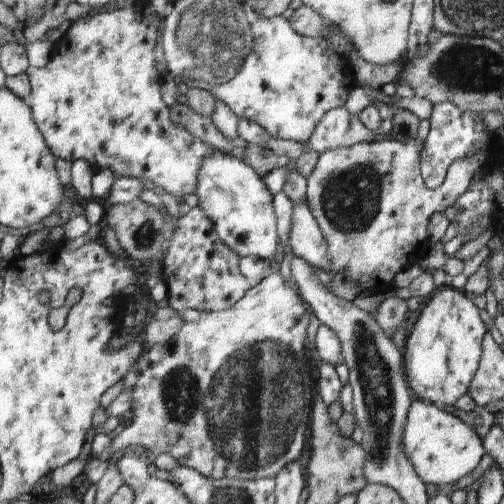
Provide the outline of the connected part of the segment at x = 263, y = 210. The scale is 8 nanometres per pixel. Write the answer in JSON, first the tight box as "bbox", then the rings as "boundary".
{"bbox":[194,151,279,261],"boundary":[[[213,151],[201,160],[198,169],[197,181],[194,194],[198,196],[198,206],[204,211],[204,214],[210,219],[214,232],[219,239],[238,257],[255,256],[262,260],[270,261],[276,252],[276,245],[279,242],[277,234],[276,218],[272,207],[273,195],[268,191],[264,184],[263,177],[244,160],[237,156]]]}

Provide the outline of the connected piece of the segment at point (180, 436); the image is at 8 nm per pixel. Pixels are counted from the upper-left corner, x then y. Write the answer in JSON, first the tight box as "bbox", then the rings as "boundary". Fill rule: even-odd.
{"bbox":[107,272,315,481],"boundary":[[[279,272],[266,275],[256,286],[250,287],[236,304],[223,311],[200,313],[198,320],[182,323],[179,331],[171,340],[164,344],[150,345],[136,359],[134,366],[123,380],[123,391],[131,396],[132,418],[127,421],[125,429],[113,439],[107,455],[118,456],[131,448],[152,452],[157,457],[168,452],[179,465],[197,469],[202,476],[221,478],[235,477],[242,481],[254,480],[259,477],[275,477],[288,463],[298,461],[306,444],[306,428],[311,420],[311,408],[314,396],[315,382],[310,382],[310,368],[306,351],[308,349],[306,329],[309,323],[309,313],[302,306],[300,294],[294,290],[290,282],[285,282]]]}

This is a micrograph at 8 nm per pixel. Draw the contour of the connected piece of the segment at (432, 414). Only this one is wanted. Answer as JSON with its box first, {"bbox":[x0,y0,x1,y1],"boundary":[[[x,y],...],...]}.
{"bbox":[403,399,485,484],"boundary":[[[422,399],[411,402],[403,432],[403,446],[405,455],[424,484],[454,484],[462,476],[470,474],[485,454],[483,440],[469,424],[456,414],[439,410],[432,403],[424,402]]]}

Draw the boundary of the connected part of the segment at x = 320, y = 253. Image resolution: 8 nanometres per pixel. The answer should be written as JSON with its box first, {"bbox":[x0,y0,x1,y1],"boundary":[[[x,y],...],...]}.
{"bbox":[288,201,329,272],"boundary":[[[306,201],[293,203],[288,244],[295,256],[307,260],[310,266],[326,272],[329,269],[326,241]]]}

